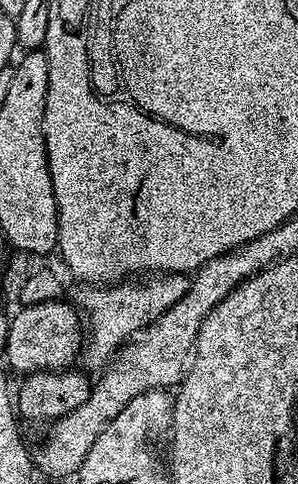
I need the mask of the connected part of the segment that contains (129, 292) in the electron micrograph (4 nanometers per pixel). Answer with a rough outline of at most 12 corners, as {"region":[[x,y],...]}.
{"region":[[164,274],[81,287],[86,352],[103,365],[190,283]]}

